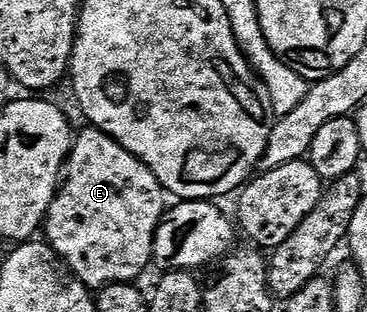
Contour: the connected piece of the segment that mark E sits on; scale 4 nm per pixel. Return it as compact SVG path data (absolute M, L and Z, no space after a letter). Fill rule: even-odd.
M85 127L74 141L72 138L63 180L45 215L43 237L65 262L69 272L91 291L100 291L111 284L130 284L136 282L136 277L154 260L156 229L167 212L165 200L167 194L159 179L155 179L153 172L138 157L131 155L131 151L127 151L103 130Z

